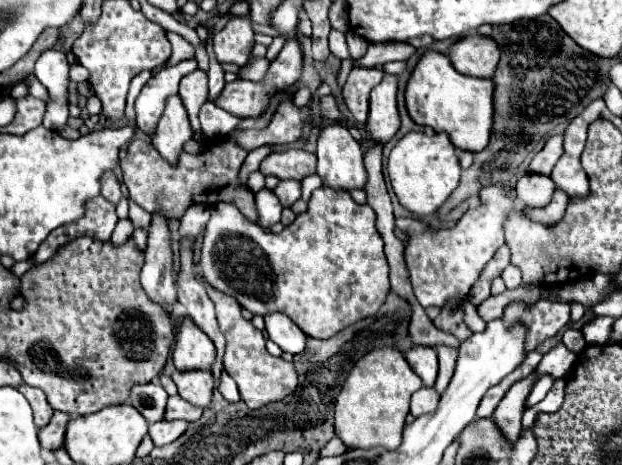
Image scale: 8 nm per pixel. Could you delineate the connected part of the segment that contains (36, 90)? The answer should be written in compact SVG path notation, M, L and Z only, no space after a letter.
M28 76L26 80L28 80L28 86L30 86L30 94L32 94L34 98L38 98L38 100L42 100L42 102L48 102L48 100L50 100L48 90L46 90L34 76Z

